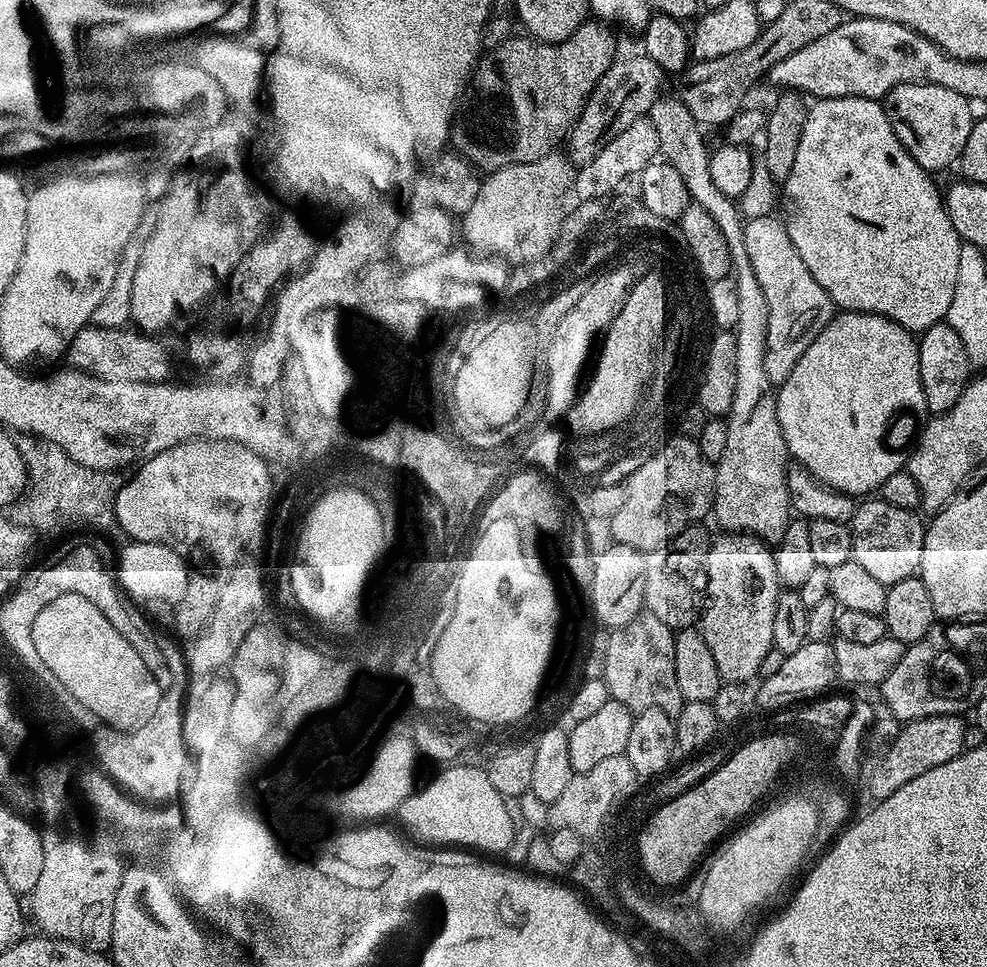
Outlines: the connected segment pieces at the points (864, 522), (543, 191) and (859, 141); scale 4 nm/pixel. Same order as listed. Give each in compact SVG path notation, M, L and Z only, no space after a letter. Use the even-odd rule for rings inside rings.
M868 498L857 503L856 513L850 521L852 555L877 582L891 586L919 573L926 524L918 517L916 512L902 510L902 506L890 506L883 498Z
M560 150L547 152L546 155L534 162L511 164L505 168L489 171L483 177L476 197L462 213L464 221L461 224L459 221L458 224L459 231L460 228L464 231L464 240L469 244L467 247L473 253L483 254L488 258L499 258L501 261L507 257L512 257L512 260L530 260L533 256L539 256L548 244L554 246L558 243L558 237L561 235L561 224L566 215L564 191L567 188L569 191L573 180L573 167L570 165L567 155Z
M847 96L846 98L830 98L829 100L817 99L809 107L808 117L806 118L806 130L802 130L802 143L798 146L798 158L794 162L794 170L790 170L790 178L783 181L782 192L786 197L786 204L788 200L788 216L786 215L786 223L788 225L788 233L790 238L794 242L794 246L800 254L802 254L802 260L806 262L806 266L810 270L810 274L814 274L814 278L818 278L818 282L826 290L826 294L830 294L833 304L837 309L846 312L869 312L870 314L878 314L879 316L885 316L890 318L894 322L898 322L904 328L907 328L909 332L913 334L923 334L927 328L941 323L947 317L950 310L950 302L954 302L954 286L958 286L958 260L960 258L960 246L961 238L958 234L958 230L954 226L954 222L950 218L950 214L946 210L944 205L944 197L941 189L936 189L936 184L933 177L928 173L925 168L918 166L918 162L909 154L906 150L906 146L902 146L902 142L898 138L898 134L894 134L891 122L888 121L888 114L885 105L878 100L867 100L866 98L858 98L857 96Z

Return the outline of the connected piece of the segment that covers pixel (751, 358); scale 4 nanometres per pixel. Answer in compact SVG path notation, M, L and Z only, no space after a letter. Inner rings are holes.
M661 98L654 102L650 119L654 130L658 130L660 152L667 163L674 166L682 174L691 203L710 210L710 216L718 222L726 238L730 256L732 258L732 272L738 290L739 314L735 326L736 334L736 386L734 388L734 402L728 411L728 433L726 434L726 454L715 465L716 494L712 501L711 511L716 512L716 520L723 531L728 534L751 534L765 542L779 542L786 534L788 521L793 519L792 496L788 493L788 470L790 457L788 454L788 439L784 436L784 427L780 425L780 415L776 405L777 389L770 382L766 374L766 354L768 353L768 323L770 310L766 306L766 294L762 294L762 286L754 274L754 266L750 264L750 254L746 250L744 241L745 219L738 207L737 201L728 196L716 184L710 166L710 147L704 141L702 125L696 121L694 114L679 98Z

